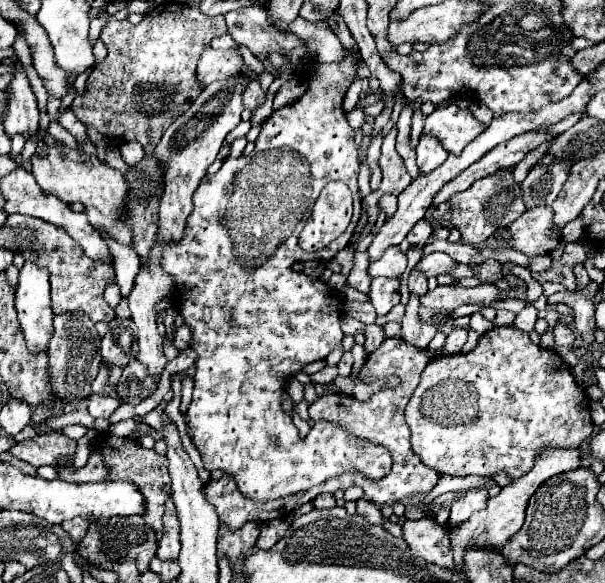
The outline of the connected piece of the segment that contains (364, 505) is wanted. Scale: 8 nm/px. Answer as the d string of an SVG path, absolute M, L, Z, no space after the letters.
M358 500L356 502L356 506L358 506L358 514L362 516L362 518L366 518L370 524L378 524L378 526L384 526L384 522L386 522L386 518L384 518L384 514L380 512L380 508L376 506L376 504L372 504L372 502L368 502L368 500Z

